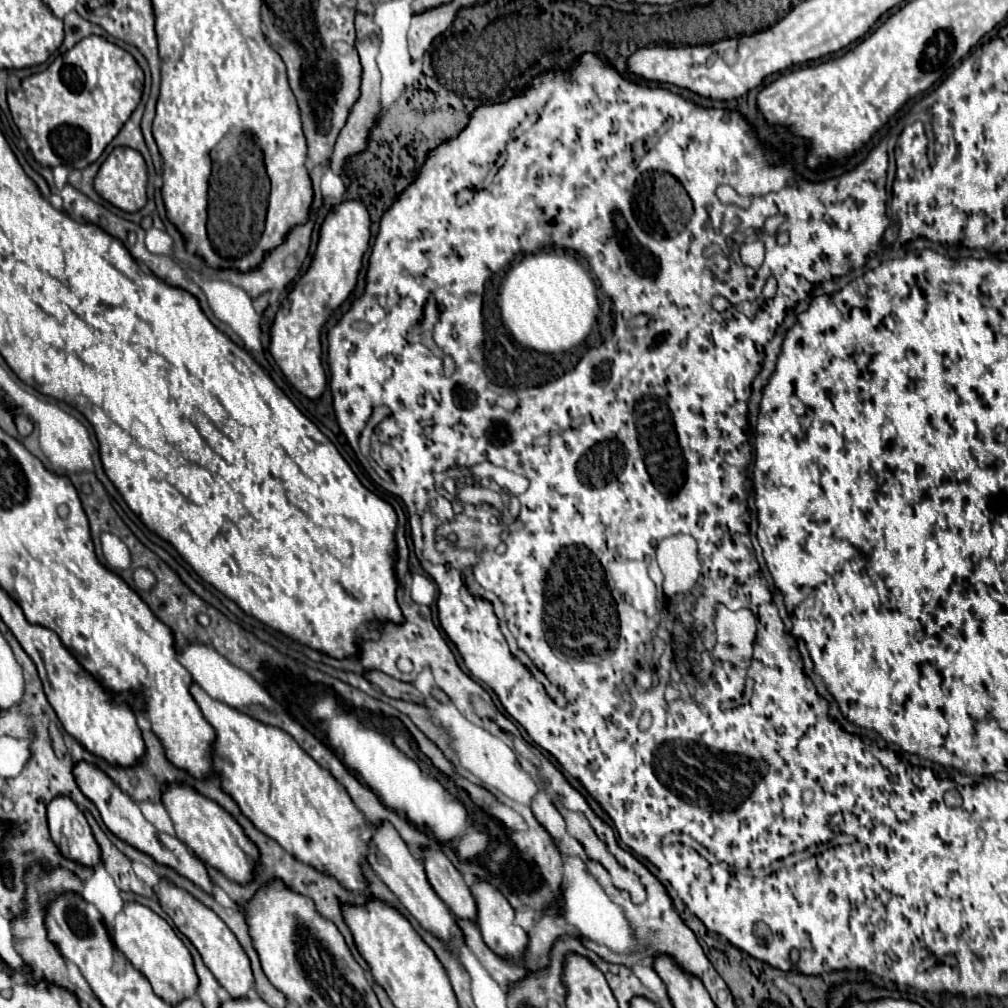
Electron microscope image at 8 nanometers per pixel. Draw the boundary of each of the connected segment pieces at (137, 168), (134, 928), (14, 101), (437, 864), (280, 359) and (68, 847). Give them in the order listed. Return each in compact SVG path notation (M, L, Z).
M115 148L95 176L99 196L125 212L139 212L147 202L147 166L133 148Z
M125 902L123 910L113 922L115 946L125 954L125 958L149 980L153 992L169 1004L177 1004L187 996L195 996L197 974L193 968L193 958L175 930L151 908L139 902Z
M87 36L83 38L83 42L77 42L69 52L55 58L47 70L25 78L23 86L19 86L17 90L9 90L7 102L13 122L17 124L39 164L49 168L55 168L59 164L67 168L87 168L103 154L105 146L119 134L123 124L129 120L141 100L141 90L143 70L139 68L137 60L127 50L107 42L101 36Z
M423 850L423 866L431 888L447 904L447 908L461 918L475 920L475 900L459 870L441 850Z
M343 200L333 206L333 216L327 216L319 228L317 248L307 272L295 282L285 302L275 314L269 336L269 352L287 380L307 398L319 398L327 378L321 366L321 326L329 314L339 308L355 288L361 270L361 258L369 246L369 214L361 200Z
M55 796L47 804L47 822L51 838L63 856L77 860L83 866L95 866L95 862L101 862L99 846L95 846L91 828L69 796Z

